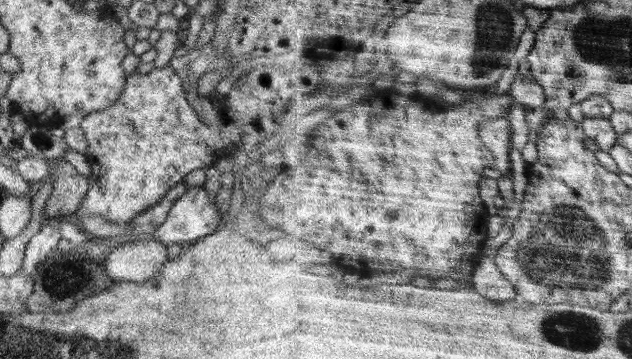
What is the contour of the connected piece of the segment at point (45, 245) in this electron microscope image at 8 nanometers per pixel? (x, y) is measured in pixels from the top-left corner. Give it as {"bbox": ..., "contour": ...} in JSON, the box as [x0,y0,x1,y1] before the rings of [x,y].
{"bbox":[23,216,64,278],"contour":[[[62,216],[50,217],[46,224],[42,224],[40,231],[30,238],[26,245],[25,256],[23,260],[23,269],[30,278],[34,278],[34,272],[40,262],[44,262],[52,252],[59,248],[62,240],[60,236],[60,221],[64,220]]]}

